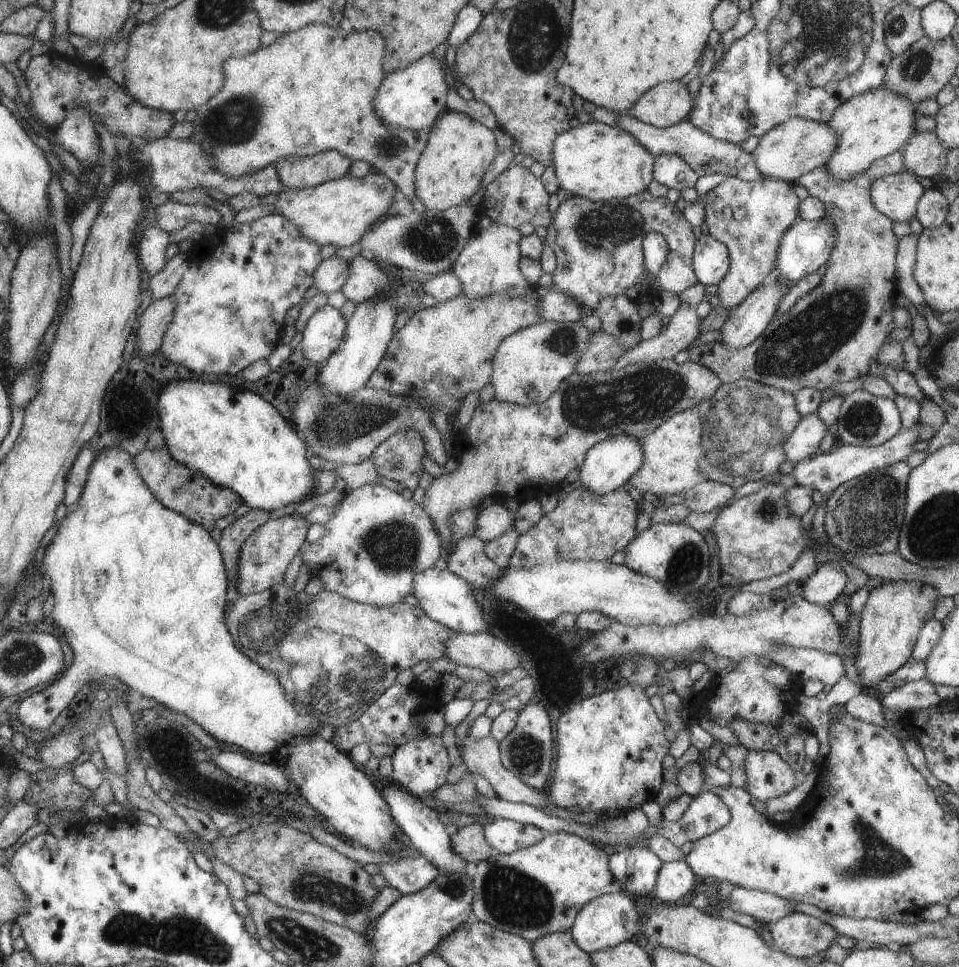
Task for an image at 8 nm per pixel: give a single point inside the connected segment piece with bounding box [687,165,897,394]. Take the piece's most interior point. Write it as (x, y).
(829, 335)

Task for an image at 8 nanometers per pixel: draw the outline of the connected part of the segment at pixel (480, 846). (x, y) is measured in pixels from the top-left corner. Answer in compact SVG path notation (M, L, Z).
M478 823L459 827L450 839L451 850L470 865L489 858L492 853L489 844L485 842L483 828Z

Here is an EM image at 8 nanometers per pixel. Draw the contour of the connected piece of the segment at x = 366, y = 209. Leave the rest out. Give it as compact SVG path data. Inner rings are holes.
M371 169L361 178L352 178L345 174L341 178L325 181L311 188L286 188L277 194L273 206L279 215L290 219L306 238L317 242L319 246L329 244L342 247L358 242L367 228L387 210L393 194L394 182Z

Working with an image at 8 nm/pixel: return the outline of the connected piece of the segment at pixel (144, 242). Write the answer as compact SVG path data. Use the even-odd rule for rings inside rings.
M149 226L140 229L139 238L136 238L136 249L139 250L139 262L143 263L149 276L157 274L165 266L165 248L171 240L171 237L159 228Z

